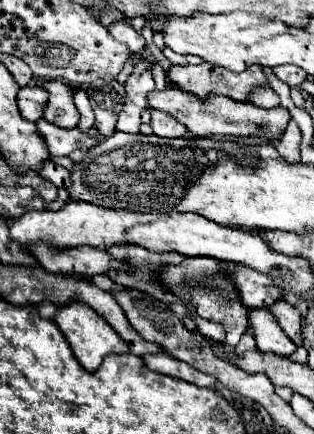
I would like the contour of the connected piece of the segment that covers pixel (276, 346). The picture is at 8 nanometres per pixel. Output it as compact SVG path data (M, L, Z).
M264 308L250 312L250 326L260 352L290 356L296 350L296 344L280 330L278 322L274 322L274 316Z

